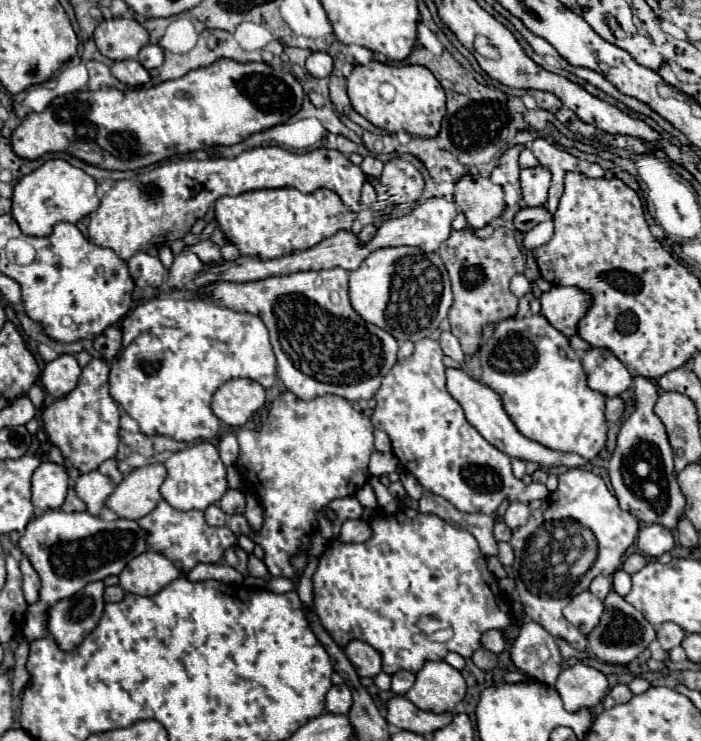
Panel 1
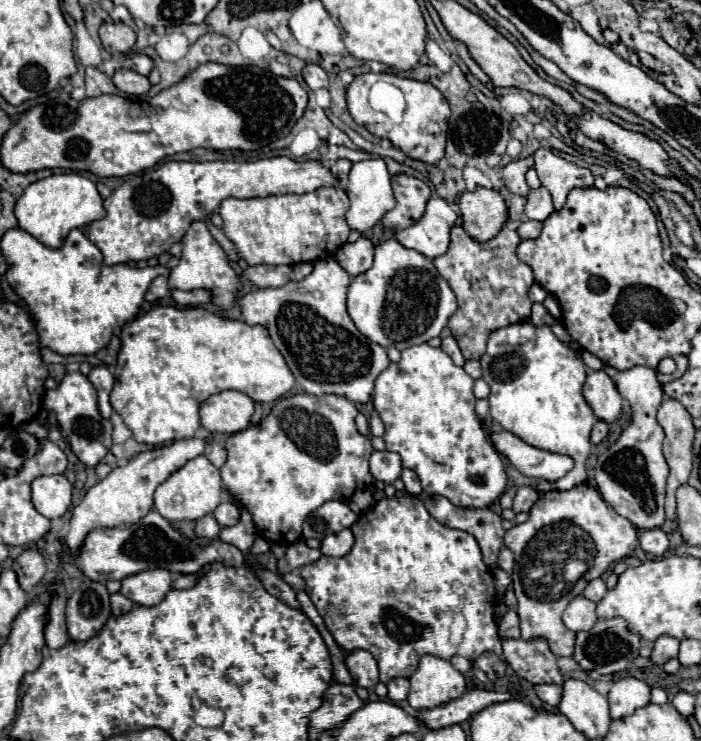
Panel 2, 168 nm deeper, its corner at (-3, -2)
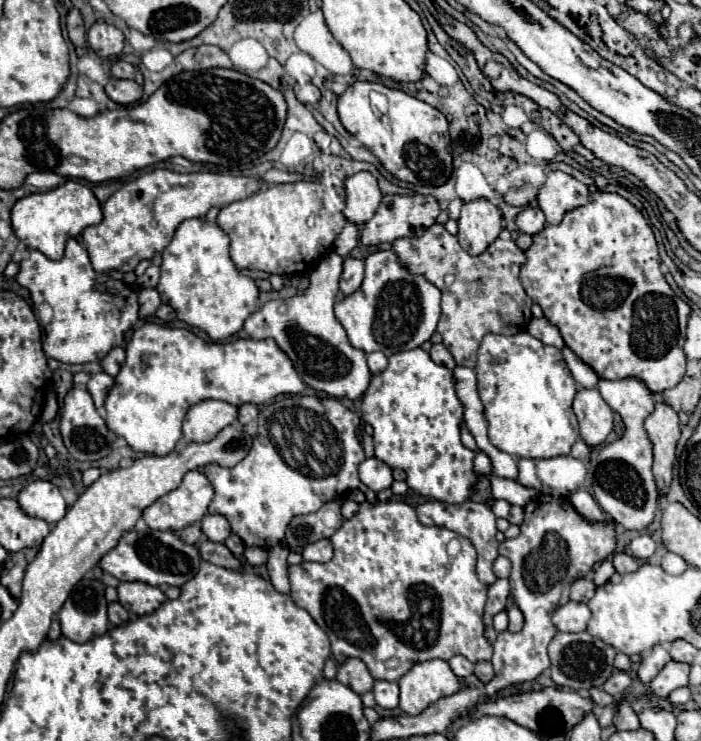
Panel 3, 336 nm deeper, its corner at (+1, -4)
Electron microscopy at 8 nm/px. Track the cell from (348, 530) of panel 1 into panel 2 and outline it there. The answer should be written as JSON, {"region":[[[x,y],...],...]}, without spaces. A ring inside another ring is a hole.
{"region":[[[348,528],[348,530],[340,530],[336,534],[328,534],[322,540],[320,550],[326,556],[344,556],[344,554],[348,554],[348,550],[352,550],[354,542],[356,542],[356,538],[354,538],[352,530]]]}

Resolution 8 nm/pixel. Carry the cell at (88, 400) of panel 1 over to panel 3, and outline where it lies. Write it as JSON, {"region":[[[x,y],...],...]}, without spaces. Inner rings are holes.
{"region":[[[106,372],[92,374],[92,378],[88,382],[88,392],[92,394],[96,408],[104,406],[104,400],[106,400],[106,396],[108,396],[108,392],[110,392],[112,386],[114,386],[114,378],[108,376]]]}

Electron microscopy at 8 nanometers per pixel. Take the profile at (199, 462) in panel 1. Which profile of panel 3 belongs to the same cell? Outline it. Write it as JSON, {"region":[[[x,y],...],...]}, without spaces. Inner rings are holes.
{"region":[[[192,470],[176,490],[158,498],[144,510],[144,520],[152,530],[182,530],[202,520],[212,498],[214,488],[208,478]]]}

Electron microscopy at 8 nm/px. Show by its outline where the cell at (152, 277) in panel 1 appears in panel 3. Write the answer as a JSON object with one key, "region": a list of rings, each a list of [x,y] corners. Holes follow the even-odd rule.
{"region":[[[154,288],[138,290],[138,304],[140,304],[140,318],[150,318],[160,306],[160,296]]]}

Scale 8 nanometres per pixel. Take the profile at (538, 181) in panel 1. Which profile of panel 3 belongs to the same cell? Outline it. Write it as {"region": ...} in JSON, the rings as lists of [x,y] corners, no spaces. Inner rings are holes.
{"region":[[[526,206],[518,218],[516,218],[516,226],[520,232],[524,234],[538,234],[544,226],[546,226],[546,218],[544,218],[544,212],[540,208],[532,208],[532,206]]]}

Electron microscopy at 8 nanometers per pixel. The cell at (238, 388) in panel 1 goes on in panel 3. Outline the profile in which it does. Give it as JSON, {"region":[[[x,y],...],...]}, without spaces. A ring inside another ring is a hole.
{"region":[[[204,400],[188,410],[182,434],[186,442],[208,442],[216,438],[216,434],[226,426],[236,424],[236,420],[238,420],[236,406],[220,400]]]}

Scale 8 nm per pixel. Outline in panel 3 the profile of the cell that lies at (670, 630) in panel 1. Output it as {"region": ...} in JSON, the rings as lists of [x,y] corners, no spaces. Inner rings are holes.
{"region":[[[654,646],[648,654],[642,656],[642,662],[638,666],[638,678],[644,684],[650,684],[654,676],[670,662],[670,654],[662,646]]]}

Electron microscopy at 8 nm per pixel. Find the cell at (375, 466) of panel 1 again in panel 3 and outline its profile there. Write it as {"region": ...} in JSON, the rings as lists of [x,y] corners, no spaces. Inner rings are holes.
{"region":[[[366,458],[366,460],[360,464],[358,474],[360,474],[362,484],[366,484],[366,486],[368,486],[370,490],[374,490],[374,492],[386,490],[386,488],[390,488],[390,484],[394,482],[394,478],[392,478],[392,468],[386,466],[384,462],[380,462],[378,458]]]}

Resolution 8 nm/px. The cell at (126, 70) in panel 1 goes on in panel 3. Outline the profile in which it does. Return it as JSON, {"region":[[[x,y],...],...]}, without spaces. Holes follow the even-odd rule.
{"region":[[[110,78],[110,82],[106,84],[106,92],[116,104],[122,104],[122,106],[138,102],[142,98],[142,86],[138,86],[134,80]]]}

